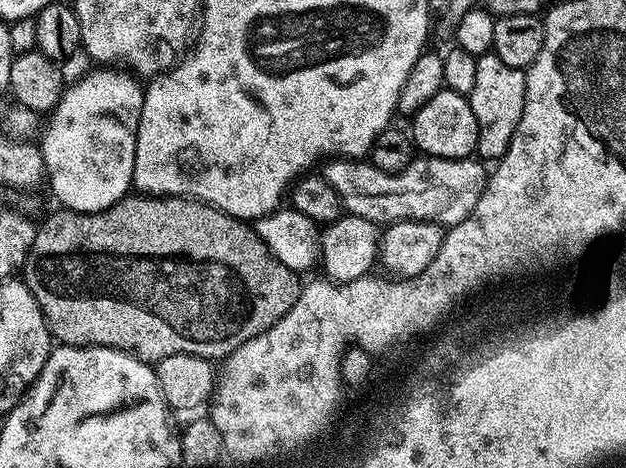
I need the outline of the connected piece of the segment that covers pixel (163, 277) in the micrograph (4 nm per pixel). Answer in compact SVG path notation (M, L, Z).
M131 192L100 212L81 214L65 208L58 208L55 211L55 214L48 215L43 222L40 222L36 240L32 240L32 248L28 252L26 263L21 268L20 278L34 297L42 318L46 321L46 327L59 343L68 346L107 346L113 350L122 350L125 354L132 354L141 362L151 364L157 364L160 360L177 354L195 354L201 358L222 360L233 350L240 348L240 344L252 340L252 336L268 332L268 328L272 328L272 324L276 324L276 320L280 320L280 316L284 316L284 312L288 312L288 308L292 308L292 304L296 304L298 299L299 275L284 264L280 264L280 260L276 260L276 256L268 252L251 225L196 198L151 196Z

